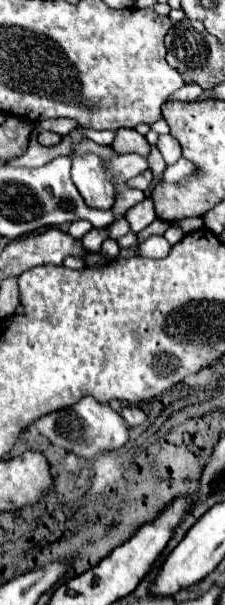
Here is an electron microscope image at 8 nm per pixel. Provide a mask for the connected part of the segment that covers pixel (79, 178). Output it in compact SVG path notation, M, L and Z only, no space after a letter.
M74 154L72 156L72 182L88 206L100 208L100 210L108 210L114 206L116 188L112 184L112 174L108 172L100 156Z

